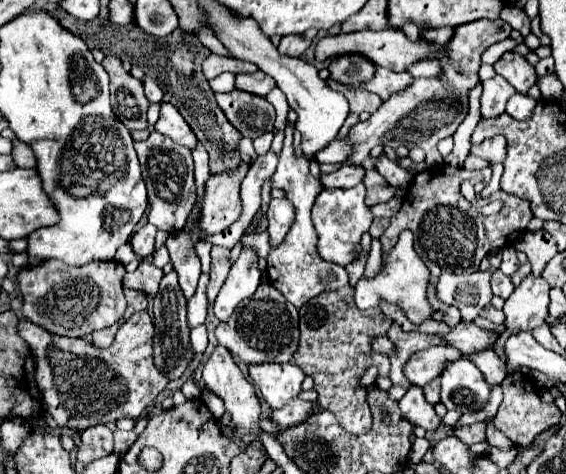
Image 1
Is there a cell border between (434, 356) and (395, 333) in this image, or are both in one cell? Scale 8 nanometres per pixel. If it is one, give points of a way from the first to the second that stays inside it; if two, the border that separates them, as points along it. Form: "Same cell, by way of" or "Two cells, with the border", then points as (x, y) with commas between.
Two cells, with the border (412, 386), (403, 373), (403, 367), (407, 363), (408, 358), (429, 347), (447, 345)

